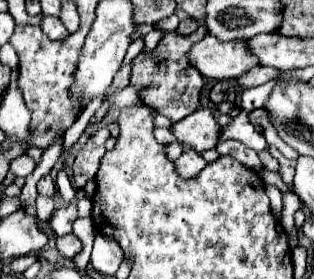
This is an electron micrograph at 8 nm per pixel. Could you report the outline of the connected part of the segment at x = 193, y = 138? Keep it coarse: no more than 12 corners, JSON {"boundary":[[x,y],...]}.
{"boundary":[[211,108],[175,122],[179,142],[197,152],[217,146],[221,126]]}

